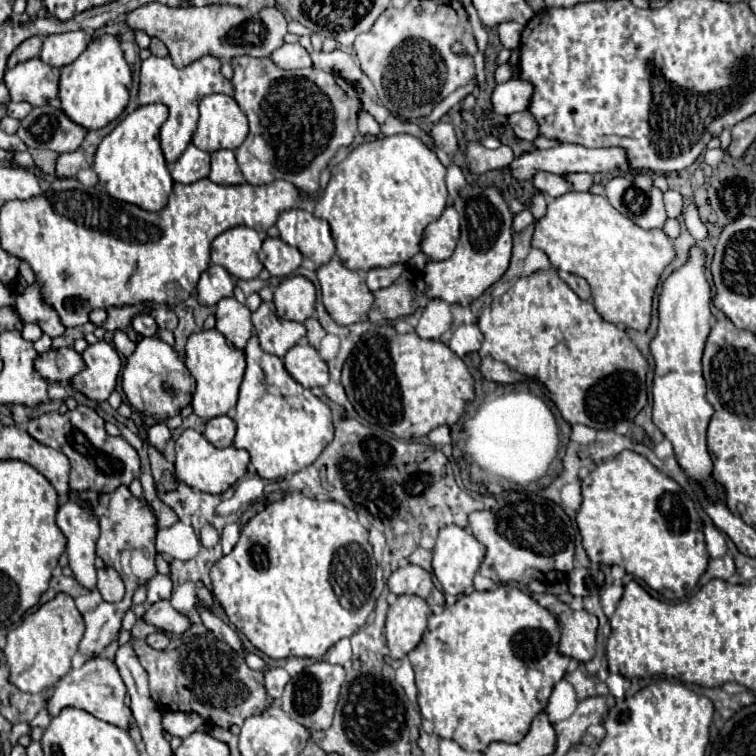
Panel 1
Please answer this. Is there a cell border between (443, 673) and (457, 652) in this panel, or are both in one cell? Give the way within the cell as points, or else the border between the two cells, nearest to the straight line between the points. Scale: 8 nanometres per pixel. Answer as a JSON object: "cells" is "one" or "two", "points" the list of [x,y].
{"cells":"one","points":[[455,666]]}

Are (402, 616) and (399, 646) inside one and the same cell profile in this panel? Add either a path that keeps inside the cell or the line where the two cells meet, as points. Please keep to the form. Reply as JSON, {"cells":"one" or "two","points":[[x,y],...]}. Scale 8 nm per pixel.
{"cells":"one","points":[[399,630]]}

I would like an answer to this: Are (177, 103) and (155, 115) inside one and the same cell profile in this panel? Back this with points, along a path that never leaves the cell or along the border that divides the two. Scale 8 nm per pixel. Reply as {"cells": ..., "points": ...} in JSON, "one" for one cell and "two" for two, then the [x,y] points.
{"cells":"two","points":[[141,105],[163,103],[169,109],[168,119],[166,119],[166,122],[160,129],[159,138],[164,157],[170,165]]}

